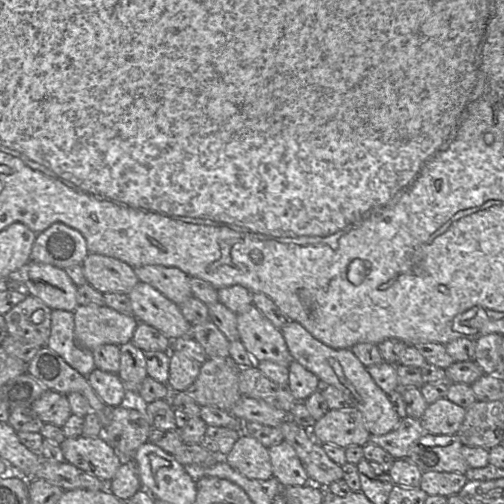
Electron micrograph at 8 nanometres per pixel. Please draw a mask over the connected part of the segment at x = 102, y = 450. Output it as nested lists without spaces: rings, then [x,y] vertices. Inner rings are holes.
[[[103,436],[65,438],[60,447],[68,463],[108,483],[122,465],[119,454]]]

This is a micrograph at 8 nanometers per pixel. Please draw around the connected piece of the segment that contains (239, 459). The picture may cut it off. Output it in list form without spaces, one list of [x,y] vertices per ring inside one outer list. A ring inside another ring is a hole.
[[[243,432],[224,459],[234,470],[248,478],[267,480],[273,476],[269,449]]]

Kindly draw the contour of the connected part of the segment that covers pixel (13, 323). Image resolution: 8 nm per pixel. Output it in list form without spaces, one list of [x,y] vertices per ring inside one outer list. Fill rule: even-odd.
[[[26,295],[3,315],[8,335],[29,345],[46,347],[51,330],[51,311],[36,297]]]

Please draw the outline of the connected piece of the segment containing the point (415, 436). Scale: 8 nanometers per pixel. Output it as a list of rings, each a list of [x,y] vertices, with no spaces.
[[[403,417],[392,432],[371,435],[369,442],[385,449],[394,459],[407,459],[410,448],[425,434],[420,419]]]

